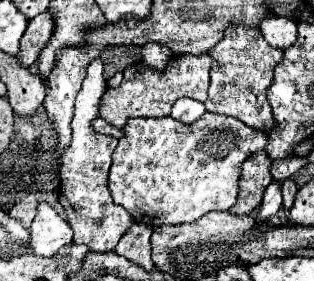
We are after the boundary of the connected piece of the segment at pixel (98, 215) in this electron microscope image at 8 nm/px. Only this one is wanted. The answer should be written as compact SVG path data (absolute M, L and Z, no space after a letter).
M97 58L89 64L87 76L83 80L83 88L75 100L75 116L71 122L73 138L67 152L61 156L61 188L59 188L59 204L67 212L67 222L73 228L73 242L85 244L95 252L109 252L117 246L125 230L133 224L131 214L113 204L107 174L111 166L111 154L117 146L117 138L99 134L93 130L91 122L99 116L99 100L107 90L107 82L103 78L103 62Z

